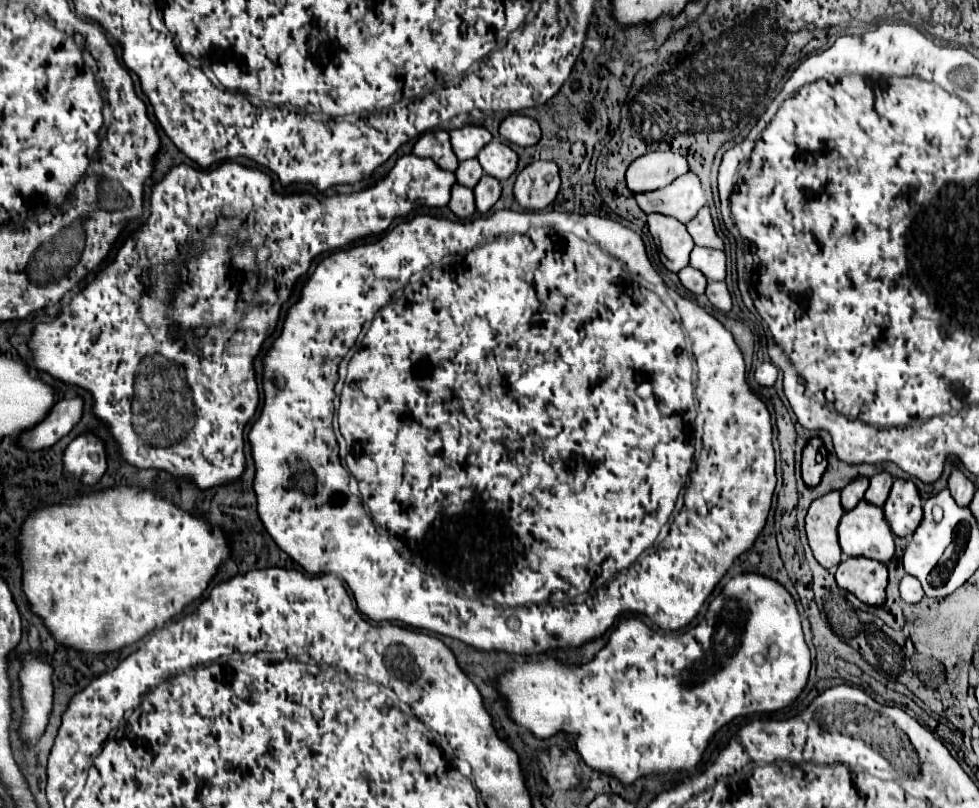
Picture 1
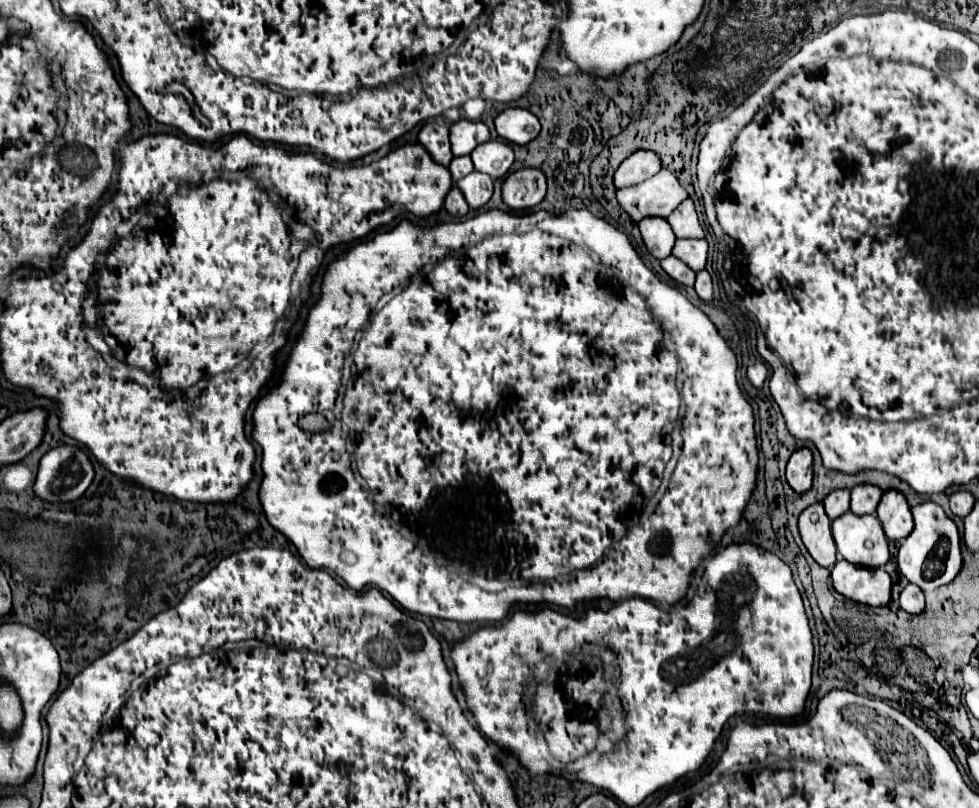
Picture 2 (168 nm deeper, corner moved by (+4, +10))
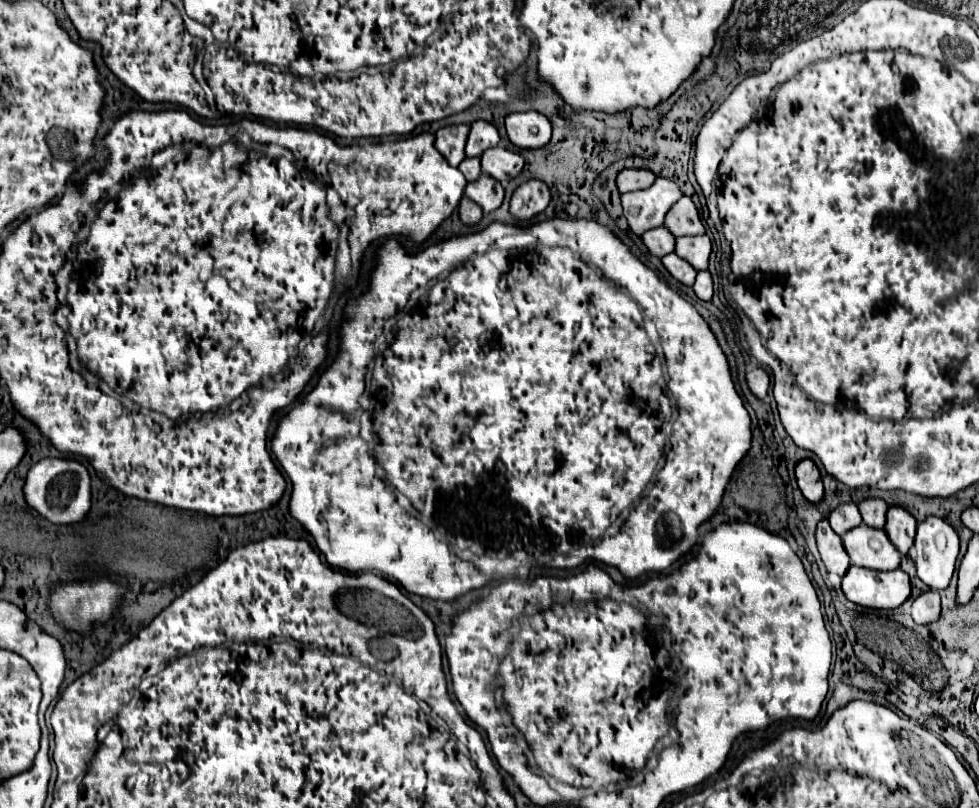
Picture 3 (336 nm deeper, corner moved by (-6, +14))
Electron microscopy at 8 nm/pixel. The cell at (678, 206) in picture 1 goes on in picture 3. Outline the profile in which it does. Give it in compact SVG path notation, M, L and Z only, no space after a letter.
M657 178L651 188L639 192L625 192L621 196L623 214L631 230L641 236L643 232L663 226L671 206L683 196L683 190L669 178Z

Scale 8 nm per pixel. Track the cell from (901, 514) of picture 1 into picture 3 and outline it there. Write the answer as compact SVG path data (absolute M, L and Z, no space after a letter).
M895 506L889 508L885 532L899 552L907 554L907 550L915 540L915 530L917 530L917 520L911 518L911 512L903 512L903 508Z

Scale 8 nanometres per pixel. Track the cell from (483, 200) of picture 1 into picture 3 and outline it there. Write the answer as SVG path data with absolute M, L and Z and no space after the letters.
M481 174L479 180L467 184L465 196L471 198L473 202L477 202L483 208L483 212L489 214L489 212L493 212L493 210L497 210L501 206L501 202L503 202L503 186L493 176Z

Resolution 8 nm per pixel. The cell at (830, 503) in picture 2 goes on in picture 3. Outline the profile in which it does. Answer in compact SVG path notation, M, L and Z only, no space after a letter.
M847 502L847 504L841 504L839 508L835 508L831 514L829 514L829 522L831 522L831 528L843 536L847 530L855 528L861 524L861 514L857 510L857 504L855 502Z

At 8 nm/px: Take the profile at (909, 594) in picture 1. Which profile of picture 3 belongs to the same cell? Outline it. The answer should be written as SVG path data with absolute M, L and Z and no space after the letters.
M927 590L913 602L913 620L917 624L931 624L939 618L939 592Z

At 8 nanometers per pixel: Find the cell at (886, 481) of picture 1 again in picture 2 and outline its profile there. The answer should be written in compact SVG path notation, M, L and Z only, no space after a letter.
M861 484L851 490L851 512L857 516L873 514L879 500L881 500L881 490L871 484Z

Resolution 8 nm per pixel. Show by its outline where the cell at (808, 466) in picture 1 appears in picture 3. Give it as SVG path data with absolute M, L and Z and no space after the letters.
M809 458L801 460L795 466L795 478L797 478L797 484L799 484L803 496L809 502L819 502L823 498L823 482L819 476L819 468L815 466L813 460L809 460Z

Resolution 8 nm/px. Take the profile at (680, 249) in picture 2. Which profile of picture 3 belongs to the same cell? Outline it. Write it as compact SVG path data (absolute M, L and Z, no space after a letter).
M685 236L677 238L675 254L687 260L695 270L707 270L709 254L711 254L711 240L709 236Z

